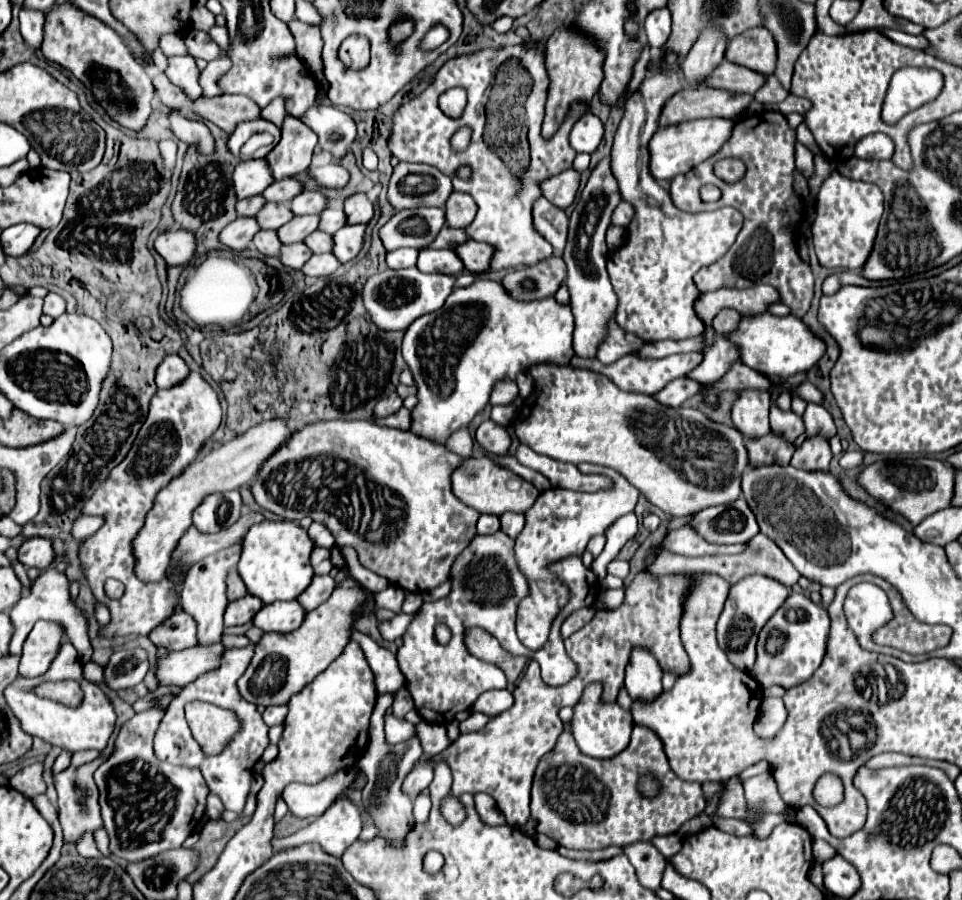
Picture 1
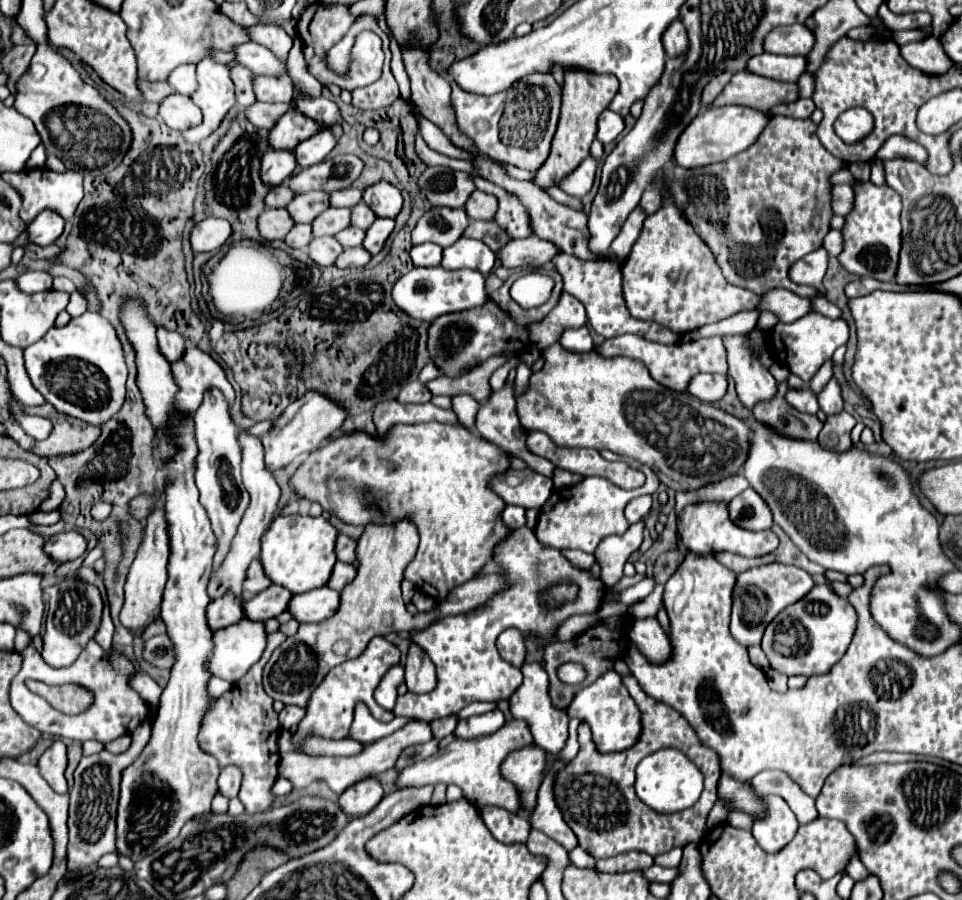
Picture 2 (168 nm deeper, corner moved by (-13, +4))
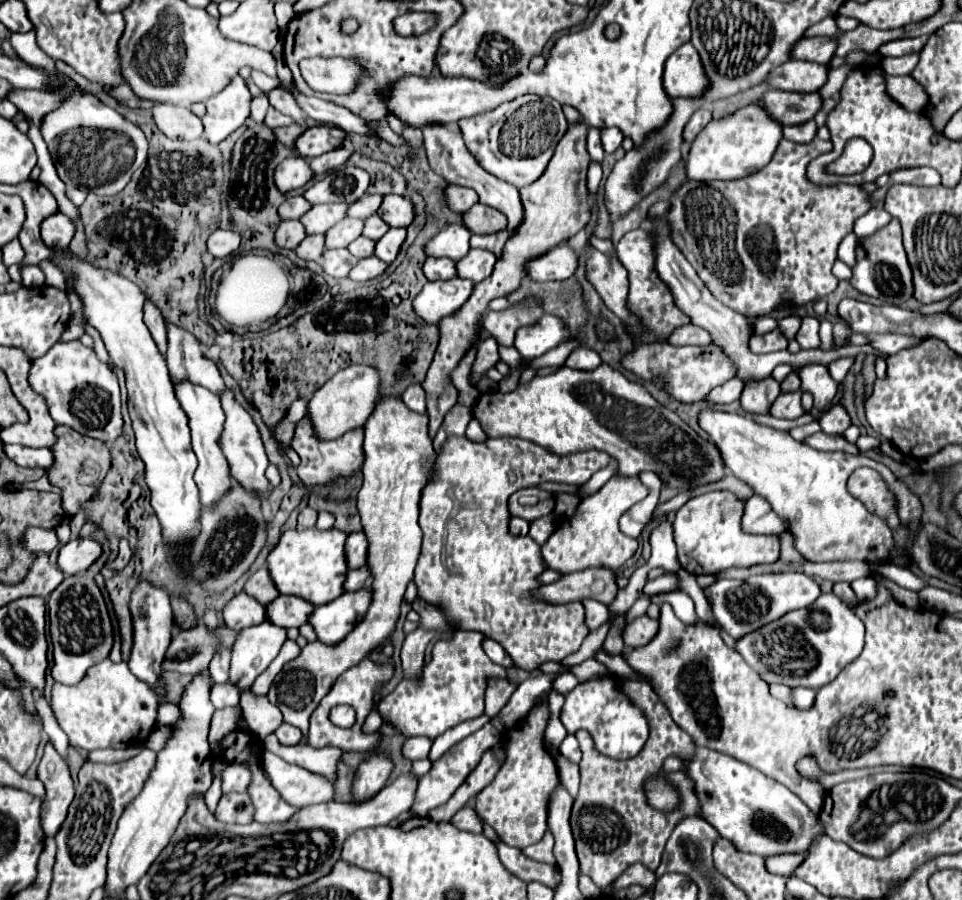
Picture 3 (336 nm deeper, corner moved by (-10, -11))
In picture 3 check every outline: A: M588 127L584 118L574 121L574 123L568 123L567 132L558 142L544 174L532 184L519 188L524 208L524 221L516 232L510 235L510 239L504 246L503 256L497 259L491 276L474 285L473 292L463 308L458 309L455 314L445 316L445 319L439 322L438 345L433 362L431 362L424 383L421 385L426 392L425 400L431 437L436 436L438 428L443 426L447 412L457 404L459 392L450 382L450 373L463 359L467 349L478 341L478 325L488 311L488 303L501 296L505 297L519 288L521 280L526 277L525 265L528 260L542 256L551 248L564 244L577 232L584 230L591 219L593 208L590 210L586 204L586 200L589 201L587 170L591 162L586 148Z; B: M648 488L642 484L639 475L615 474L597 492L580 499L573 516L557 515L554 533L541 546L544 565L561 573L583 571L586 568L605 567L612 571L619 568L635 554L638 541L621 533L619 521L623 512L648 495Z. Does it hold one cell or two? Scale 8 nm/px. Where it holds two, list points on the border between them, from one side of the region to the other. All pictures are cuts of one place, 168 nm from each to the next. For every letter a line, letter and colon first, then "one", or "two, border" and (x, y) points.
A: one
B: one

